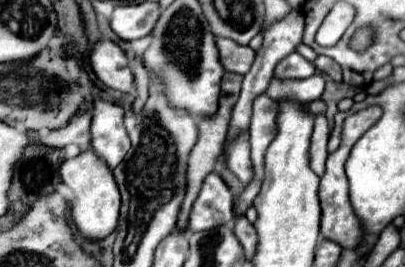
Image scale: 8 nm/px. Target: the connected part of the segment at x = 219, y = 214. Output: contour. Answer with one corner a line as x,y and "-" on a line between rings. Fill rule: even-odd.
209,173
203,181
201,193
193,203
189,229
207,231
233,221
233,195
219,173

